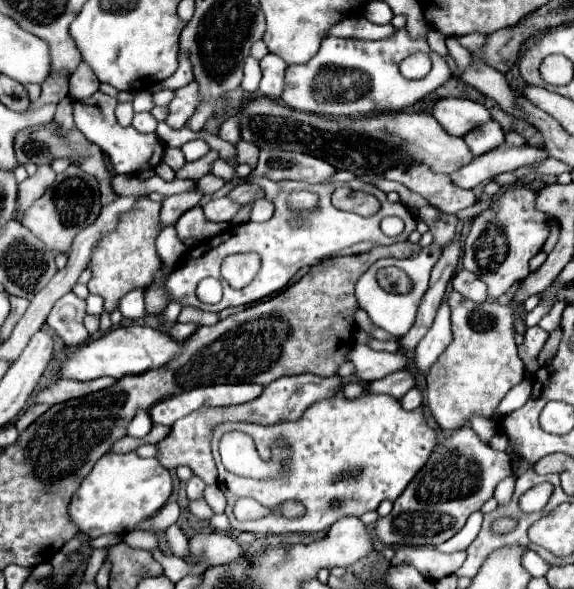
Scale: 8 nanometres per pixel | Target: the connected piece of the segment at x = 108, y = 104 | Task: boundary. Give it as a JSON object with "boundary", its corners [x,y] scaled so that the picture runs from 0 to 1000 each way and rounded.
{"boundary":[[[169,156],[166,173],[155,173],[155,177],[127,166],[131,217],[141,221],[152,238],[169,244],[190,265],[197,289],[204,295],[239,295],[246,289],[274,282],[287,261],[284,241],[277,241],[277,234],[270,228],[246,228],[232,214],[225,214],[225,217],[207,214],[204,200],[200,200],[200,183],[204,183],[204,166],[186,163],[179,156]]]}

